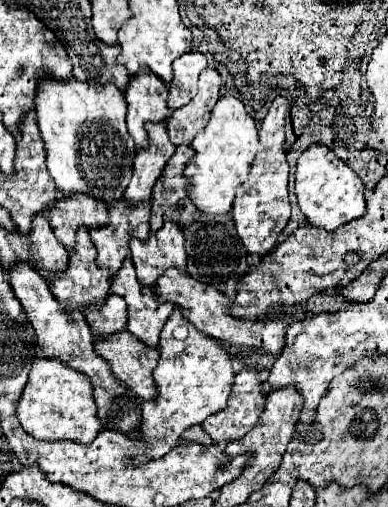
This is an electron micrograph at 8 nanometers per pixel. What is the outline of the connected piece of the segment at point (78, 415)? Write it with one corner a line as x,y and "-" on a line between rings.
51,359
33,361
29,381
17,405
17,417
23,429
41,441
75,441
89,445
105,427
95,413
93,385
89,377

